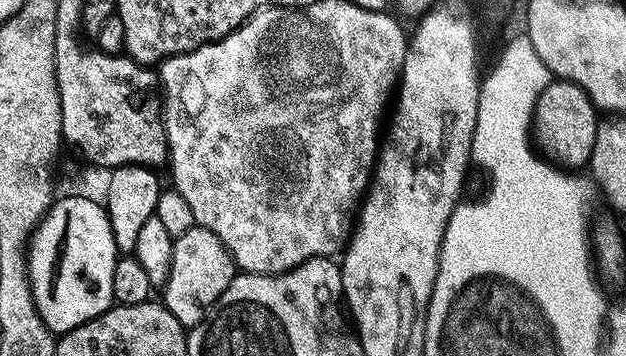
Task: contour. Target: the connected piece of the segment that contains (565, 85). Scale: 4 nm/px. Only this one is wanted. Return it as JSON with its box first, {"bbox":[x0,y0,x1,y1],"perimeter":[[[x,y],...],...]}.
{"bbox":[531,79,598,170],"perimeter":[[[554,79],[543,94],[539,94],[539,102],[533,111],[531,136],[546,160],[566,170],[577,170],[588,165],[592,147],[595,146],[598,123],[597,107],[582,88],[566,80]]]}

